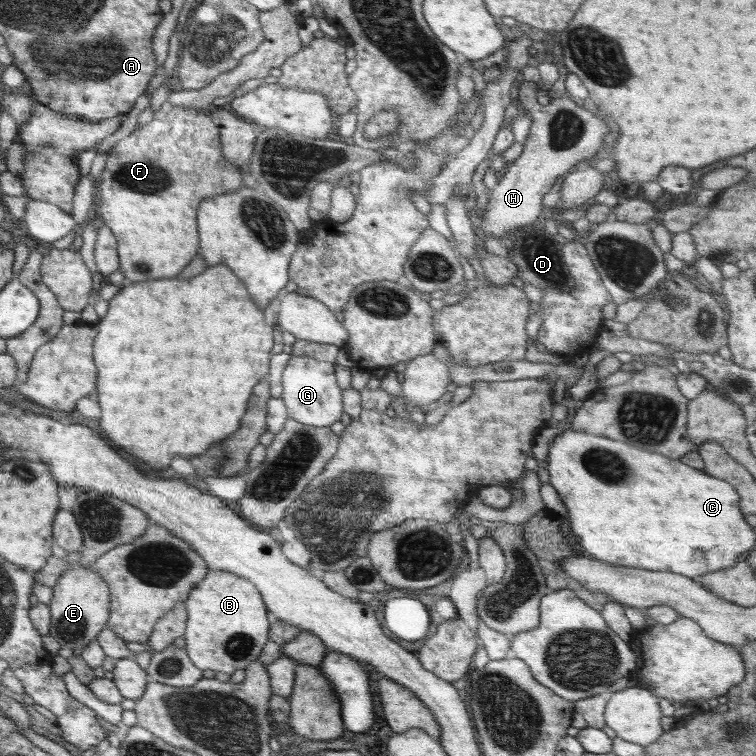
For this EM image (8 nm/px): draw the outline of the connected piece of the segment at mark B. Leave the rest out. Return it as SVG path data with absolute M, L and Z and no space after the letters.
M210 570L183 603L188 612L185 650L194 666L232 675L259 658L269 640L270 622L261 594L252 582L231 572Z

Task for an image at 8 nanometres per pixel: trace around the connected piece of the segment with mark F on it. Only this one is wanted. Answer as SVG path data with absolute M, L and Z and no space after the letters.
M166 101L157 111L154 111L154 118L152 121L140 124L128 136L119 140L119 142L109 151L106 158L106 166L104 172L99 180L100 183L100 202L95 206L95 211L104 221L104 224L112 231L112 234L117 240L117 253L119 254L119 271L124 275L126 283L142 283L145 281L154 281L157 279L173 278L178 275L178 272L198 254L199 237L196 230L194 230L194 222L196 222L196 210L202 198L210 196L216 198L222 196L224 193L233 193L235 190L244 187L243 174L239 167L227 162L222 157L221 140L219 139L219 128L213 123L209 111L202 111L198 109L174 106Z

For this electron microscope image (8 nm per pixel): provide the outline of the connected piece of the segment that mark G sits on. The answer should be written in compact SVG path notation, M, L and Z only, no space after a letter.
M293 356L289 359L289 363L283 370L283 393L281 399L287 408L288 417L292 420L300 422L302 425L310 425L315 427L330 427L341 420L343 413L343 389L338 386L335 377L334 362L318 362L313 358L305 356Z

